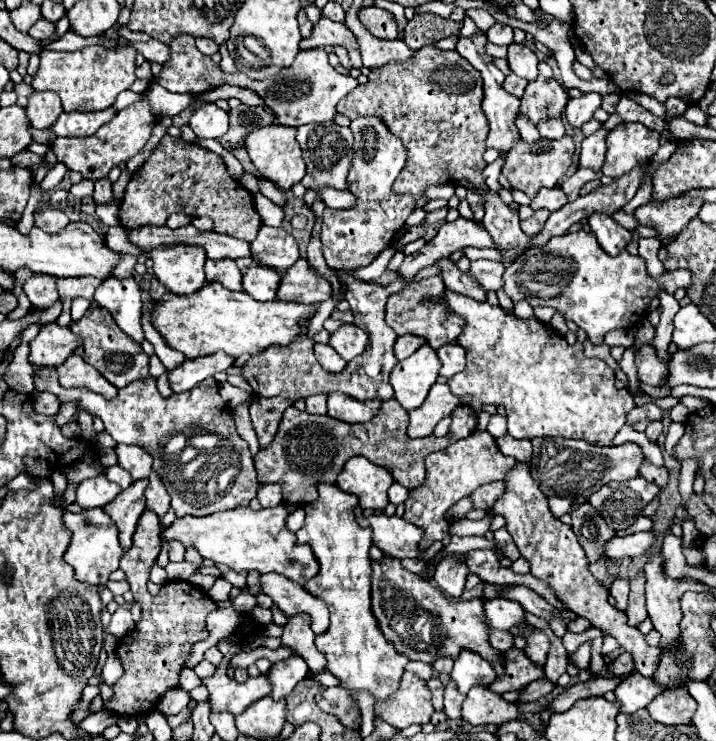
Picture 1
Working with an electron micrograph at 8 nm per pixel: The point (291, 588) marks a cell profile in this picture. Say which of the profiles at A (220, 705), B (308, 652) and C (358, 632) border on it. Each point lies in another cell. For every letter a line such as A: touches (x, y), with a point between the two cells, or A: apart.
A: apart
B: touches (310, 620)
C: touches (326, 607)

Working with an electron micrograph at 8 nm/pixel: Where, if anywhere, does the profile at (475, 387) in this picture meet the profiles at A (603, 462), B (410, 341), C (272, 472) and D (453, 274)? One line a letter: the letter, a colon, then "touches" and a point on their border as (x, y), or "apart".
A: touches (571, 438)
B: apart
C: touches (471, 409)
D: touches (465, 295)

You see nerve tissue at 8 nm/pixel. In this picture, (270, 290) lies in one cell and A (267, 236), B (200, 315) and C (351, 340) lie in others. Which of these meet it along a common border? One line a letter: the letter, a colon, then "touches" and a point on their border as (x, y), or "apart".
A: touches (267, 265)
B: touches (257, 299)
C: apart

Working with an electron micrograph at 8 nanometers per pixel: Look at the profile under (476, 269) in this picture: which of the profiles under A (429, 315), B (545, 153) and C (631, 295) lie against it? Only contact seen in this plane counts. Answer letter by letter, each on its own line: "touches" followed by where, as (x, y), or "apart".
A: apart
B: apart
C: touches (502, 276)

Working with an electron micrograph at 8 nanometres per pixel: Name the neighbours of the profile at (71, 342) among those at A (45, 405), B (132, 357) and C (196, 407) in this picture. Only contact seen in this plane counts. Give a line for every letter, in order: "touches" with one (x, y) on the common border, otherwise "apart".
A: apart
B: touches (76, 337)
C: touches (44, 365)

